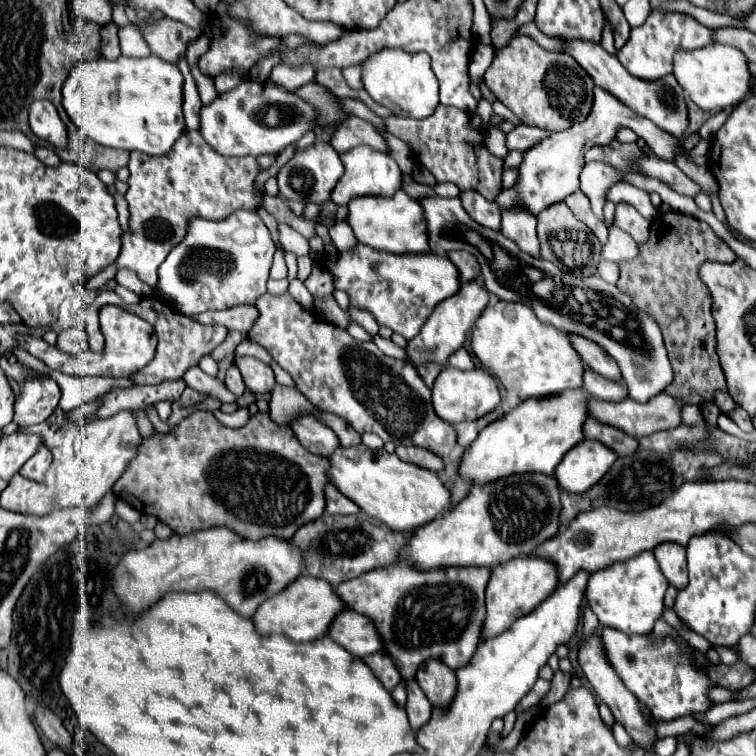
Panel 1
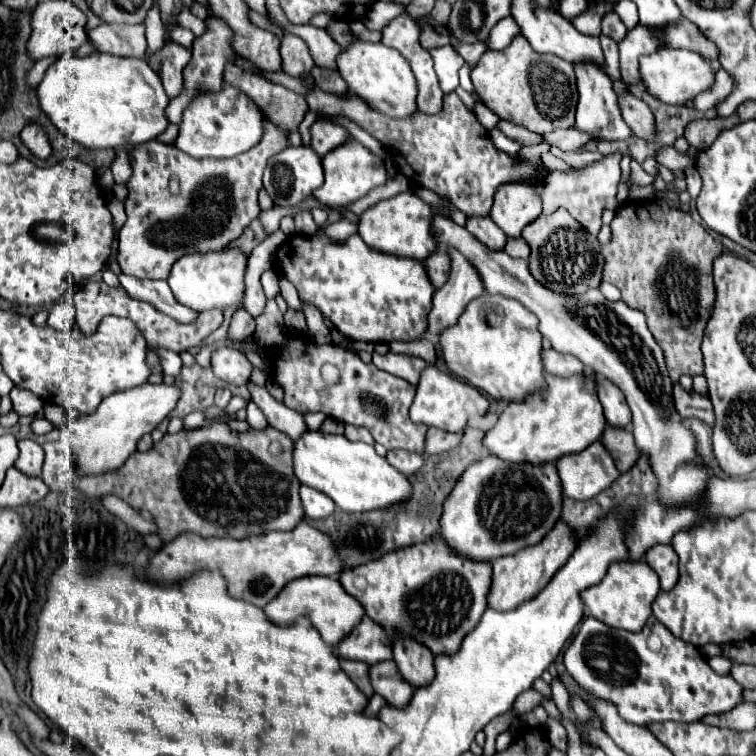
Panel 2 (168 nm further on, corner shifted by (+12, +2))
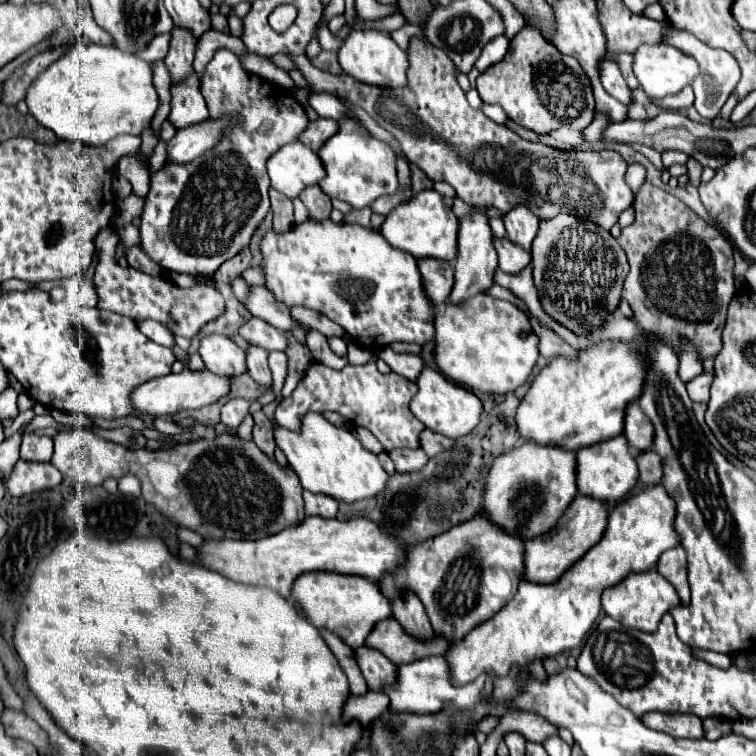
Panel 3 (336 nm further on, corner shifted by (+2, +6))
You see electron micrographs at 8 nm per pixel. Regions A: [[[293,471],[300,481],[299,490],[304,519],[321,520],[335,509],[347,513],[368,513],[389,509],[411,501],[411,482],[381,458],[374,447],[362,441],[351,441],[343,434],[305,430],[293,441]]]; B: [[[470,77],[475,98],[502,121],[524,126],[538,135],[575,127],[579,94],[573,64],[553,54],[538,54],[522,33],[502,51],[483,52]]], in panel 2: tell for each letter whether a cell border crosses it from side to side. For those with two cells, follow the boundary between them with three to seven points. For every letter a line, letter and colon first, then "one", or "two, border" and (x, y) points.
A: two, border (301, 485), (309, 486), (324, 493), (337, 508)
B: one

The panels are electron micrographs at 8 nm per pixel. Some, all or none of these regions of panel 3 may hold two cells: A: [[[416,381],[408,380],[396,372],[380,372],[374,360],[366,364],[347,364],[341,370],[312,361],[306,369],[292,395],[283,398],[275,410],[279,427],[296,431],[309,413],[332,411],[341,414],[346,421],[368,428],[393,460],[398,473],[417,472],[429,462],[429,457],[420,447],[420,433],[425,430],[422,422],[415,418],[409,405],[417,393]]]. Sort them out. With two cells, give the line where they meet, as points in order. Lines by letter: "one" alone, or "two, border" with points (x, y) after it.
A: two, border (419, 447), (395, 448), (388, 452)

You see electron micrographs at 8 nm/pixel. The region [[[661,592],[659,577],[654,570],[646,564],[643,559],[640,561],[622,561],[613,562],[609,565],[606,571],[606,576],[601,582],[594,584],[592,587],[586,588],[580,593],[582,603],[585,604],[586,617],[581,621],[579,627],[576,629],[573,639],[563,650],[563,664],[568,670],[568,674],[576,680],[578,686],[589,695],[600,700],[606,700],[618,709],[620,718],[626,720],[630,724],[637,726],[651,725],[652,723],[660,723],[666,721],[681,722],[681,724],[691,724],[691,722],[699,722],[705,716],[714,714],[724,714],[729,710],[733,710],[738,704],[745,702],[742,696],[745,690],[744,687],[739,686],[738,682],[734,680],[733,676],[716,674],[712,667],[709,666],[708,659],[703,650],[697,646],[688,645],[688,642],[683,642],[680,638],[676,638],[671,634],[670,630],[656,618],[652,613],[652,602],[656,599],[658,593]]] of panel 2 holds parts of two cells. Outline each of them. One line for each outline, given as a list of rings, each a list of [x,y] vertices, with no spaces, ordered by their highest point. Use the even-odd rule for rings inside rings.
[[[640,561],[613,562],[606,571],[601,582],[586,588],[580,593],[582,603],[585,604],[587,617],[596,618],[599,622],[612,628],[626,630],[627,632],[641,632],[645,622],[653,616],[652,602],[661,592],[659,577],[654,570]]]
[[[654,615],[645,622],[643,630],[636,633],[612,628],[596,618],[586,616],[576,629],[573,639],[563,650],[563,654],[563,664],[568,674],[588,696],[614,704],[620,718],[637,726],[666,721],[691,724],[701,721],[705,716],[724,714],[745,702],[742,696],[745,688],[739,686],[733,676],[716,674],[707,664],[708,659],[701,648],[688,645],[688,642],[673,636]]]

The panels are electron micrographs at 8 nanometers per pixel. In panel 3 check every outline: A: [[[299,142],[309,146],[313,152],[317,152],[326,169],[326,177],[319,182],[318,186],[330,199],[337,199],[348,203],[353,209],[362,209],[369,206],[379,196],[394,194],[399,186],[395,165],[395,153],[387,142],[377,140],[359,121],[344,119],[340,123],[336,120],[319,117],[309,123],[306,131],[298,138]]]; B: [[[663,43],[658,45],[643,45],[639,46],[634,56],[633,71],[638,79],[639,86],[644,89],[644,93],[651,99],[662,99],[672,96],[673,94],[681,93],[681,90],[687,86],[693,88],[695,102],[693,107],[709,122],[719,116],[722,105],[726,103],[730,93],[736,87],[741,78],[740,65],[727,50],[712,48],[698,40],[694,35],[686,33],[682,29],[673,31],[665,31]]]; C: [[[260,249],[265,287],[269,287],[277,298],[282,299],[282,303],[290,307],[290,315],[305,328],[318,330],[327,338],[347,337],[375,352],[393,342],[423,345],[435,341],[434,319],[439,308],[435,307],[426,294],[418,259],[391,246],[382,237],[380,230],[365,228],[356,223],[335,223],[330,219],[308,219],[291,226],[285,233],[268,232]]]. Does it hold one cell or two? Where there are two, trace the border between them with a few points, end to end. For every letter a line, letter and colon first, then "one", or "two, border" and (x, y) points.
A: two, border (339, 123), (334, 135), (317, 152)
B: two, border (664, 42), (681, 49), (698, 64), (698, 73), (691, 82), (691, 85)
C: two, border (290, 308), (295, 304), (299, 304), (314, 309), (335, 321), (345, 331), (347, 336)

